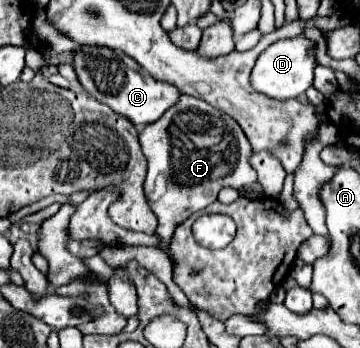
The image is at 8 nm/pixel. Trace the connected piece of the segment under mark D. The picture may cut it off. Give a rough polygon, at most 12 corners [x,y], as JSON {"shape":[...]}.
{"shape":[[270,44],[250,82],[268,98],[298,98],[312,84],[314,44]]}

